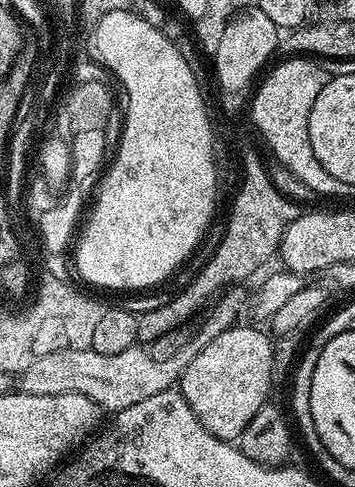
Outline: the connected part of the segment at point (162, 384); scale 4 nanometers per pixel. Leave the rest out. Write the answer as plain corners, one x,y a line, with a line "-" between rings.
219,303
212,305
217,307
209,306
199,316
200,323
186,322
150,344
137,345
123,353
107,355
73,345
47,353
19,372
19,390
25,395
82,393
82,397
90,397
90,401
94,401
105,412
115,413
122,409
130,409
130,405
138,405
138,401
146,401
146,397
154,397
154,393
169,390
179,380
186,365
190,365
194,357
198,357
201,349
210,341
214,341
218,333
237,322
235,309

